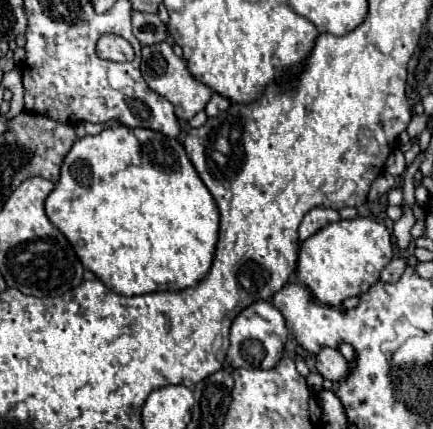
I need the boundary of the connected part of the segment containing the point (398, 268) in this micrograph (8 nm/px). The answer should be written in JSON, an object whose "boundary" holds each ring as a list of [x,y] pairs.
{"boundary":[[[393,259],[383,271],[381,271],[381,281],[383,283],[397,283],[399,277],[403,275],[407,263],[403,259]]]}

